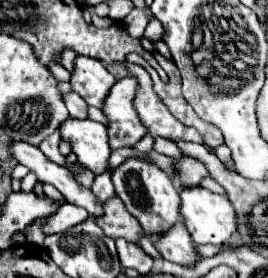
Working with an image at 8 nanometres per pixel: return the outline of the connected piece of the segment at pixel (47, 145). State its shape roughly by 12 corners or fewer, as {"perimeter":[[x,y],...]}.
{"perimeter":[[55,131],[41,141],[39,149],[53,163],[78,173],[76,165],[69,165],[59,153],[61,133]]}

